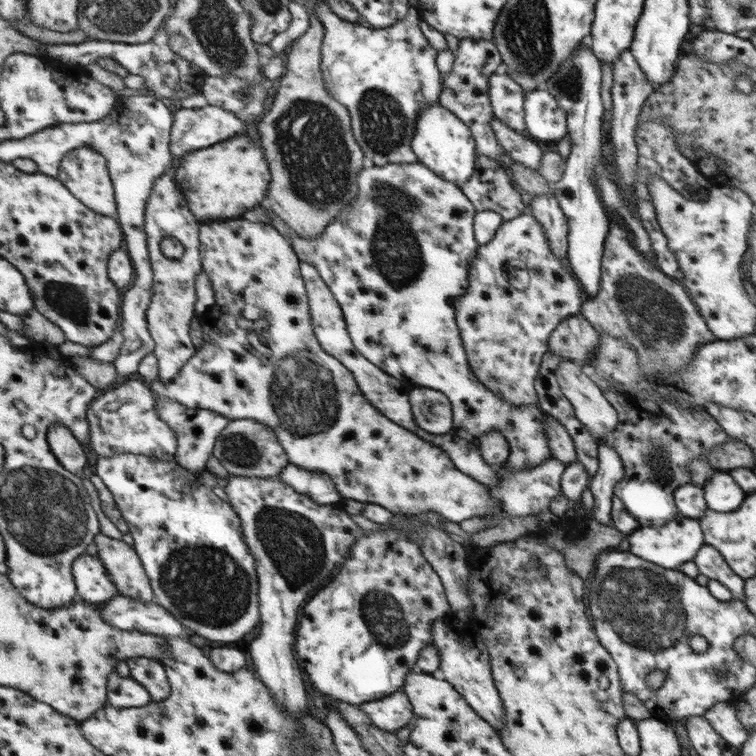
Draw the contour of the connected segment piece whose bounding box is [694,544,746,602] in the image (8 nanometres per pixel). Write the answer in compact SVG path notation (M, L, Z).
M704 544L695 557L695 564L699 574L704 574L709 580L718 580L732 591L734 599L746 602L744 594L745 580L740 578L724 560L722 554L713 546Z

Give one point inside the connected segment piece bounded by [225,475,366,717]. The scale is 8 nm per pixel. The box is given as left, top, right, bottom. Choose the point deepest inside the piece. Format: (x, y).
(298, 543)

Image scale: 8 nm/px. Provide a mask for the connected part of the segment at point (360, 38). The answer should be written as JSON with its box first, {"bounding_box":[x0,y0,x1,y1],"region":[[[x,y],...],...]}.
{"bounding_box":[314,3,445,166],"region":[[[323,3],[314,8],[314,14],[327,27],[327,37],[323,44],[324,82],[327,82],[327,90],[350,111],[351,130],[362,136],[360,146],[368,150],[368,156],[372,162],[376,162],[376,166],[416,162],[418,156],[411,144],[420,113],[423,112],[424,105],[438,103],[440,93],[445,92],[443,75],[435,63],[436,50],[423,34],[418,8],[412,7],[404,20],[396,22],[390,29],[348,22]]]}

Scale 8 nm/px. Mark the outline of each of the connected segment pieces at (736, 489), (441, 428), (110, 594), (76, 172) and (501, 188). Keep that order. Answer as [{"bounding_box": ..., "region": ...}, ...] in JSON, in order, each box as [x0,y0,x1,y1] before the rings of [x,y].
[{"bounding_box":[702,470,746,513],"region":[[[716,470],[702,487],[707,507],[716,512],[734,513],[746,500],[743,487],[728,472]]]},{"bounding_box":[409,388,454,435],"region":[[[414,388],[409,403],[416,424],[435,435],[454,432],[454,410],[448,398],[436,390]]]},{"bounding_box":[75,554,120,603],"region":[[[84,554],[75,562],[75,577],[81,599],[94,603],[106,603],[120,595],[120,588],[108,566],[98,556]]]},{"bounding_box":[59,146,119,218],"region":[[[84,146],[72,150],[63,160],[63,170],[59,177],[78,198],[82,199],[82,202],[99,213],[119,218],[119,201],[107,155],[95,147]]]},{"bounding_box":[461,154,528,221],"region":[[[478,154],[476,162],[475,172],[461,187],[478,211],[498,213],[503,221],[528,211],[520,192],[498,161]]]}]

